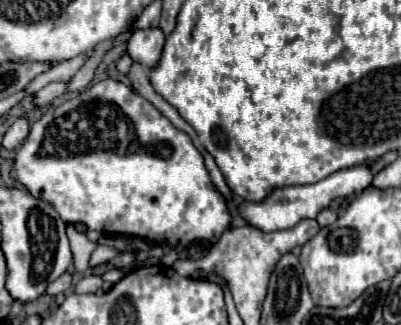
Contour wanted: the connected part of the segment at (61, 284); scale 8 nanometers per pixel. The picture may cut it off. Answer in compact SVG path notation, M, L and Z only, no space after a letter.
M63 273L59 279L55 279L47 289L45 289L45 295L51 295L51 297L55 297L55 295L59 295L59 293L63 293L67 287L71 285L71 273Z

